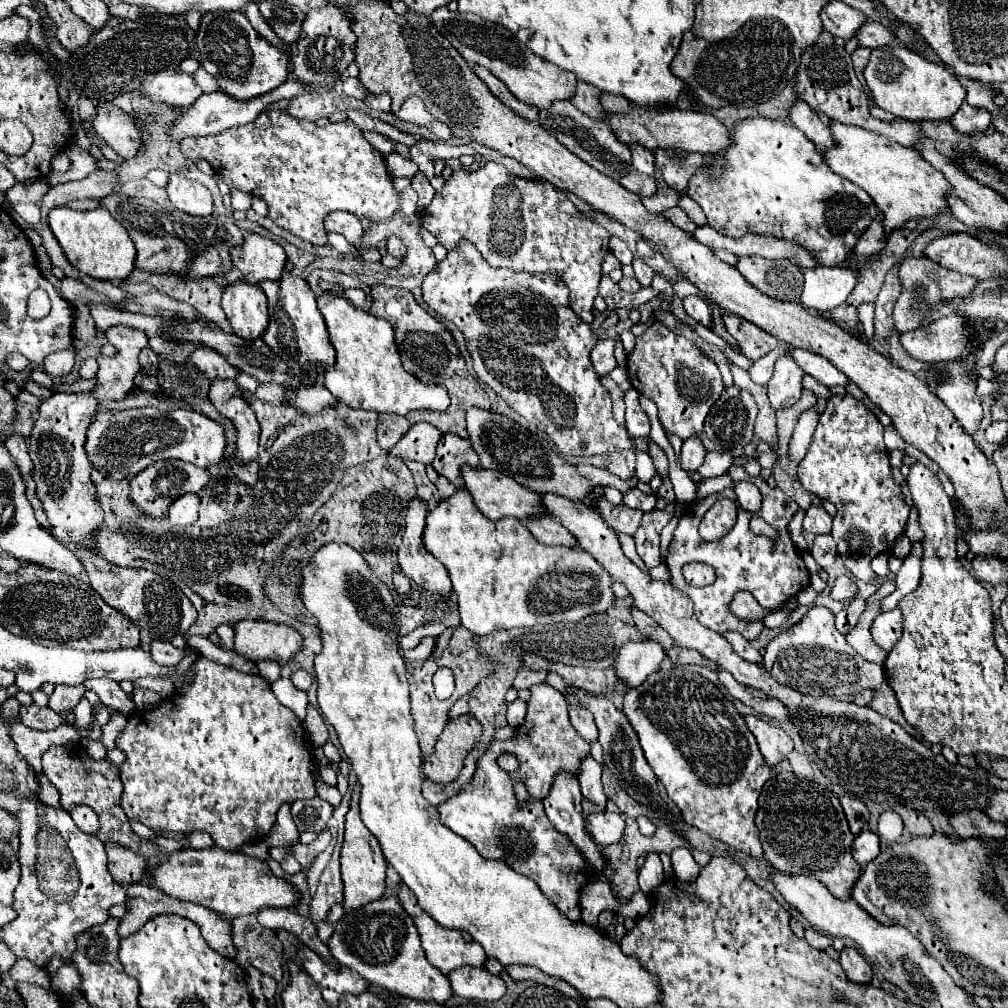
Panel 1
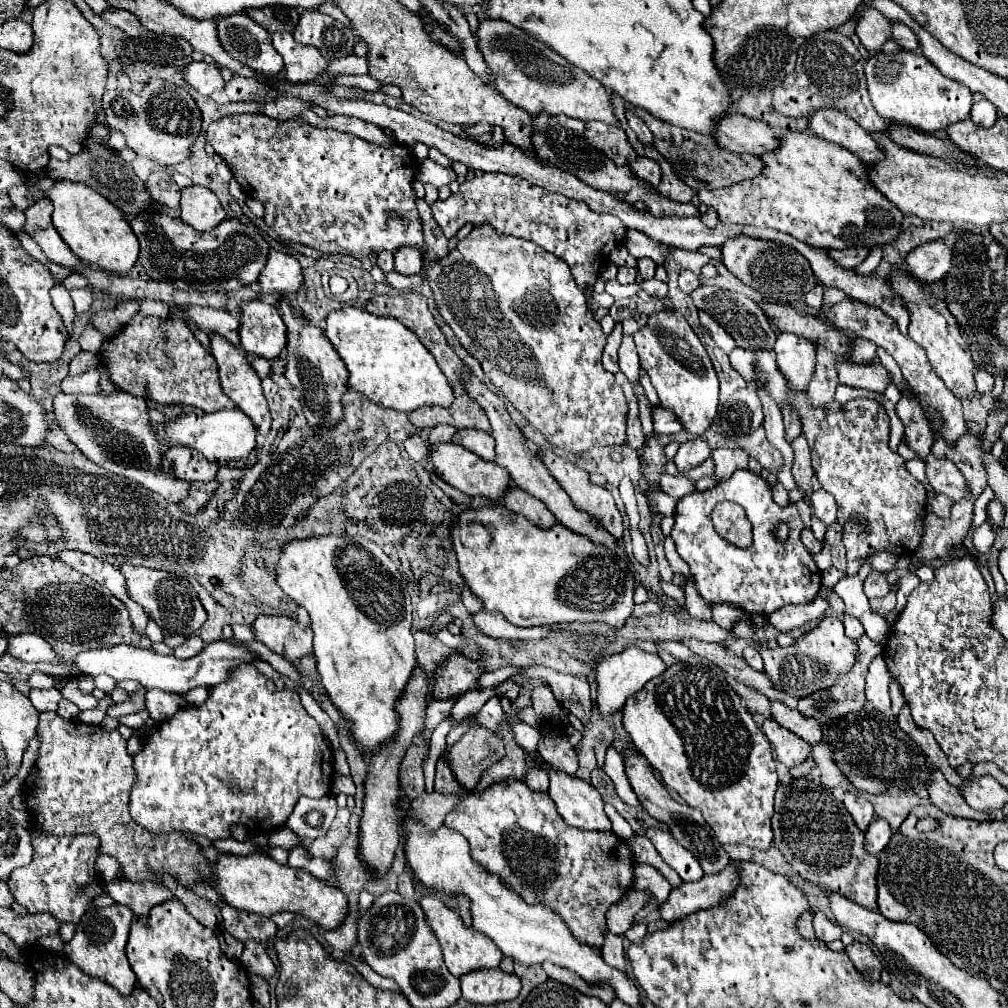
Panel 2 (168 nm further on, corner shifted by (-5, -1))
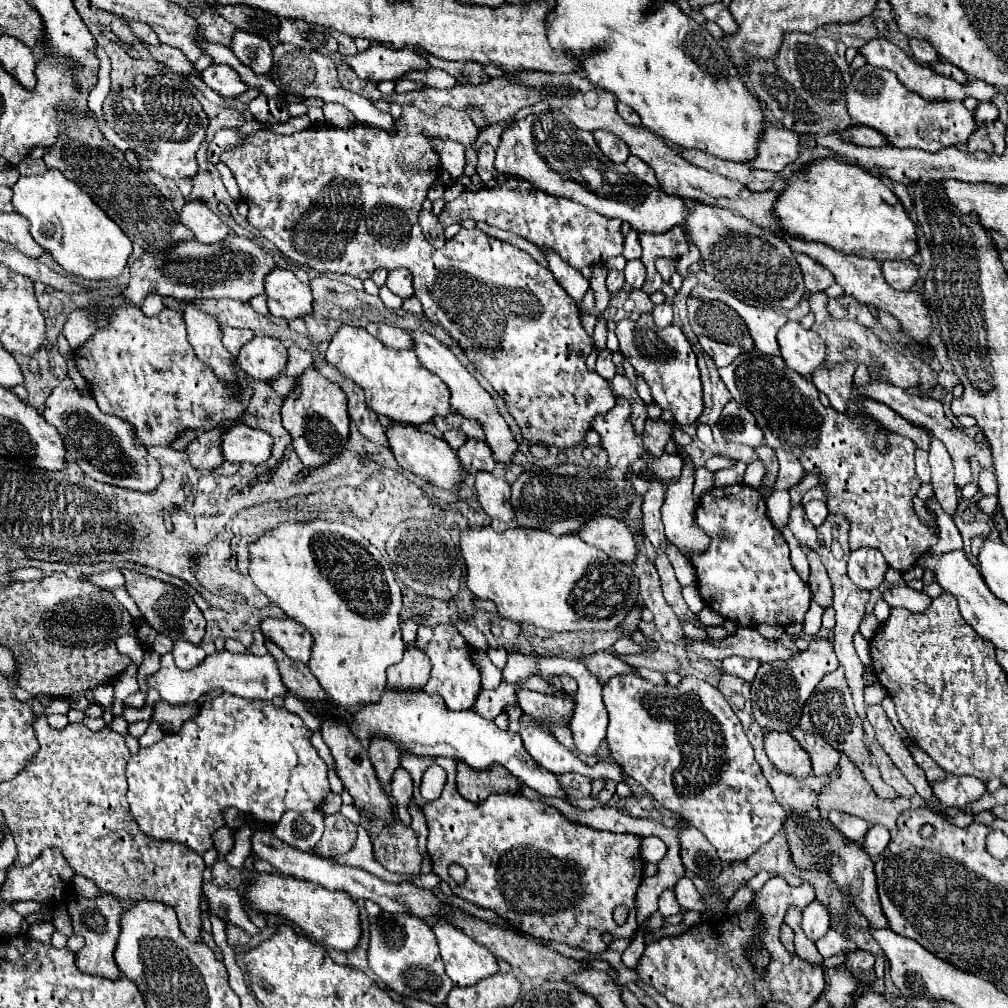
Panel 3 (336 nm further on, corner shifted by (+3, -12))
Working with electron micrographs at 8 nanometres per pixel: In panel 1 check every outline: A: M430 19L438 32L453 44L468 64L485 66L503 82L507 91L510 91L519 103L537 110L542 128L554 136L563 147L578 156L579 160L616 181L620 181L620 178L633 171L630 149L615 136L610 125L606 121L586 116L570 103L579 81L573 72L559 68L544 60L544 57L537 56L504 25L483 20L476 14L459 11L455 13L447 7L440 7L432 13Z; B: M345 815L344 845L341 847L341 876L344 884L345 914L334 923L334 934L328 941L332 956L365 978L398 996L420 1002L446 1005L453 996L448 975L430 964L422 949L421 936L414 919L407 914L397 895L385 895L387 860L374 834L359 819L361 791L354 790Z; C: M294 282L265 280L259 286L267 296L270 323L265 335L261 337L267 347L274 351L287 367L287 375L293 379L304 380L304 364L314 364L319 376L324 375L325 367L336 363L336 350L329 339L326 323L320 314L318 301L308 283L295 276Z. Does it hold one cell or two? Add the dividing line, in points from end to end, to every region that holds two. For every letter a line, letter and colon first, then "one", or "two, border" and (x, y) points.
A: two, border (569, 101), (566, 99), (557, 100), (538, 112)
B: two, border (384, 895), (370, 900), (357, 908), (345, 911)
C: one

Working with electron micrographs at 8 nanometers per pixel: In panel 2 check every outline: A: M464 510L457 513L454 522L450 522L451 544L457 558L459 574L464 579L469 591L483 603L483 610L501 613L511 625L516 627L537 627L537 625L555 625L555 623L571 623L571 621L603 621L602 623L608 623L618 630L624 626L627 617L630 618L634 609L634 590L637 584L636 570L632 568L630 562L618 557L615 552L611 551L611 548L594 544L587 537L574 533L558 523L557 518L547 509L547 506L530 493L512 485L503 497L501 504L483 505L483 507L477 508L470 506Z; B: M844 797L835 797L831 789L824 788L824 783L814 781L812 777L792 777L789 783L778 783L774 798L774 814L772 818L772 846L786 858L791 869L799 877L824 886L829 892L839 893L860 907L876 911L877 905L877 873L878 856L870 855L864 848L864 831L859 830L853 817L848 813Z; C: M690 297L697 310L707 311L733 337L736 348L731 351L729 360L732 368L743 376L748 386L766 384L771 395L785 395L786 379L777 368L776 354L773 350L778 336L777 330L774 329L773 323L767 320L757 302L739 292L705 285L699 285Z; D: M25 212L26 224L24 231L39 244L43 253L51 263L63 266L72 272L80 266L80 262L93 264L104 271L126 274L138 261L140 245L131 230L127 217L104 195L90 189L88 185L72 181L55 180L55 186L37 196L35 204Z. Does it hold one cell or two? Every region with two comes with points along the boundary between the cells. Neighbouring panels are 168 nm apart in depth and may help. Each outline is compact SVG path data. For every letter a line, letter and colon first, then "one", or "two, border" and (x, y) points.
A: two, border (501, 504), (514, 512), (522, 514), (530, 522), (541, 528), (547, 529), (557, 523)
B: one
C: two, border (736, 346), (746, 350), (772, 350)
D: two, border (42, 195), (51, 203), (51, 224), (67, 247), (80, 261)

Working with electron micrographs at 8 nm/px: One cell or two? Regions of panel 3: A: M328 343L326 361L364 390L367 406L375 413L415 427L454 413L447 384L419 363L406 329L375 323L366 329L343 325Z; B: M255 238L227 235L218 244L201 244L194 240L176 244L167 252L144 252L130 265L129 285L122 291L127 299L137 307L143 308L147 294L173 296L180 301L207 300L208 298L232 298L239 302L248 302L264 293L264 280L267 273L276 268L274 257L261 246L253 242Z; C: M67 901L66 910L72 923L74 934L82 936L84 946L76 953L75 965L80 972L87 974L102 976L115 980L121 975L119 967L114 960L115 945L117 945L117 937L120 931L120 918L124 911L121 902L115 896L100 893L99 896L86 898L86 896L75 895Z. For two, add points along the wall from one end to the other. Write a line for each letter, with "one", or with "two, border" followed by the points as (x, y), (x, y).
A: two, border (366, 328), (374, 337), (388, 347), (393, 349), (411, 349)
B: one
C: one

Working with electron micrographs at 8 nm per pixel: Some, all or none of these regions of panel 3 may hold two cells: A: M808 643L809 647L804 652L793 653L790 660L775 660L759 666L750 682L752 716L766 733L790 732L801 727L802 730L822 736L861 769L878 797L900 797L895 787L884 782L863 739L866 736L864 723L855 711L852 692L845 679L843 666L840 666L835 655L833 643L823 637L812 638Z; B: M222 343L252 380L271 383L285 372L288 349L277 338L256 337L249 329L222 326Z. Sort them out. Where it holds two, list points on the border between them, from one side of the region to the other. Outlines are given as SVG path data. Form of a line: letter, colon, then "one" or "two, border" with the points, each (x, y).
A: two, border (839, 665), (829, 671), (808, 696), (799, 716), (799, 726)
B: two, border (255, 337), (240, 348), (235, 359)

